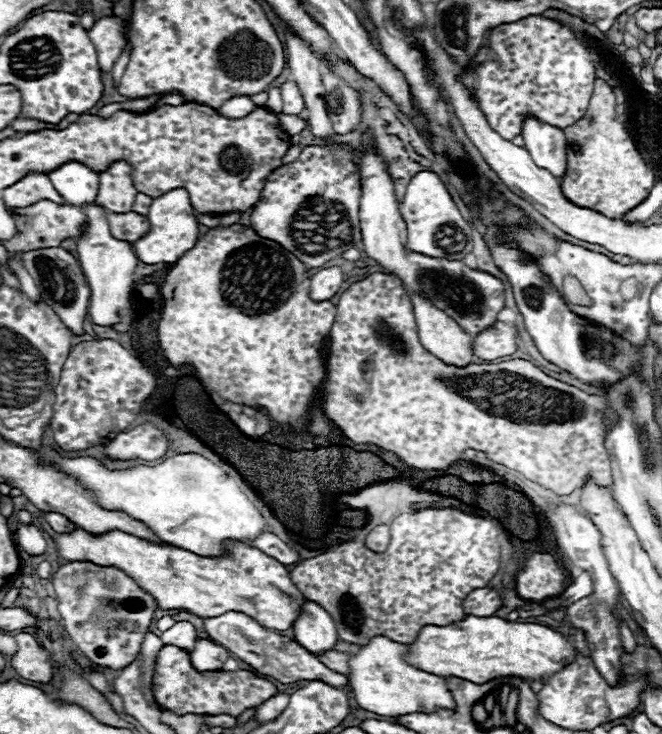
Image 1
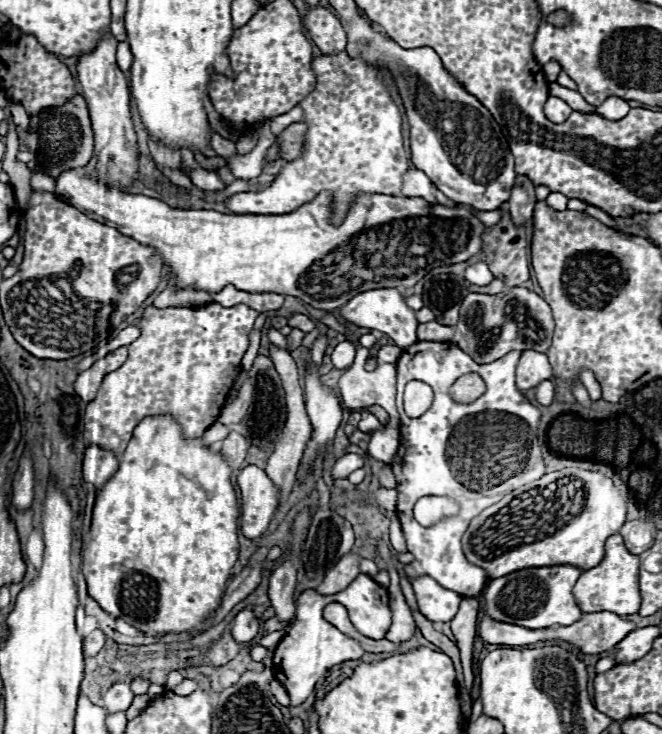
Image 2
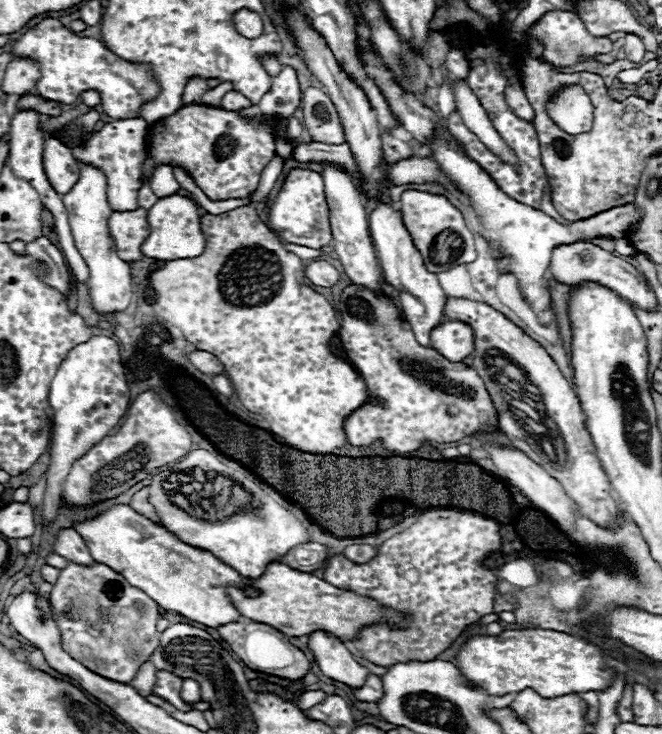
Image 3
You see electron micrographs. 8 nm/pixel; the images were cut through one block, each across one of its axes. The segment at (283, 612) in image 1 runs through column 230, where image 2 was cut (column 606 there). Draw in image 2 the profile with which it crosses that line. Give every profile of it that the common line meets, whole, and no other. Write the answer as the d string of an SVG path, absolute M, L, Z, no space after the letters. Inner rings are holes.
M614 534L606 540L606 554L602 562L592 568L582 572L578 578L572 594L576 598L578 608L586 612L614 612L618 616L628 616L636 614L640 608L640 592L638 592L638 566L640 560L636 554L630 554L622 542L622 536Z

